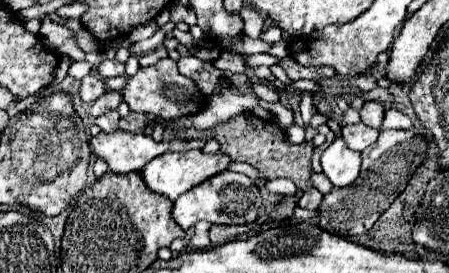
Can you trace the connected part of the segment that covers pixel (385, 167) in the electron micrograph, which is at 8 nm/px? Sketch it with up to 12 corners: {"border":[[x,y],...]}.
{"border":[[381,130],[359,178],[323,196],[319,226],[367,232],[423,162],[415,130]]}

